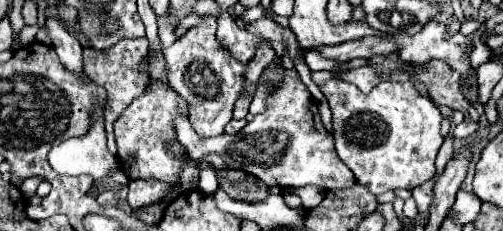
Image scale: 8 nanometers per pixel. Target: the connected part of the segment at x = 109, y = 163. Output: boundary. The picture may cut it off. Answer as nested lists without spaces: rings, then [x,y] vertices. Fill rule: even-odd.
[[[101,103],[93,105],[93,113],[91,113],[91,127],[87,131],[87,135],[83,137],[75,137],[69,139],[69,143],[61,143],[57,147],[53,147],[49,151],[49,163],[57,173],[63,175],[89,175],[95,181],[101,181],[111,169],[121,167],[121,163],[117,161],[115,155],[109,153],[107,149],[107,139],[105,139],[105,125],[103,125],[103,107]]]

